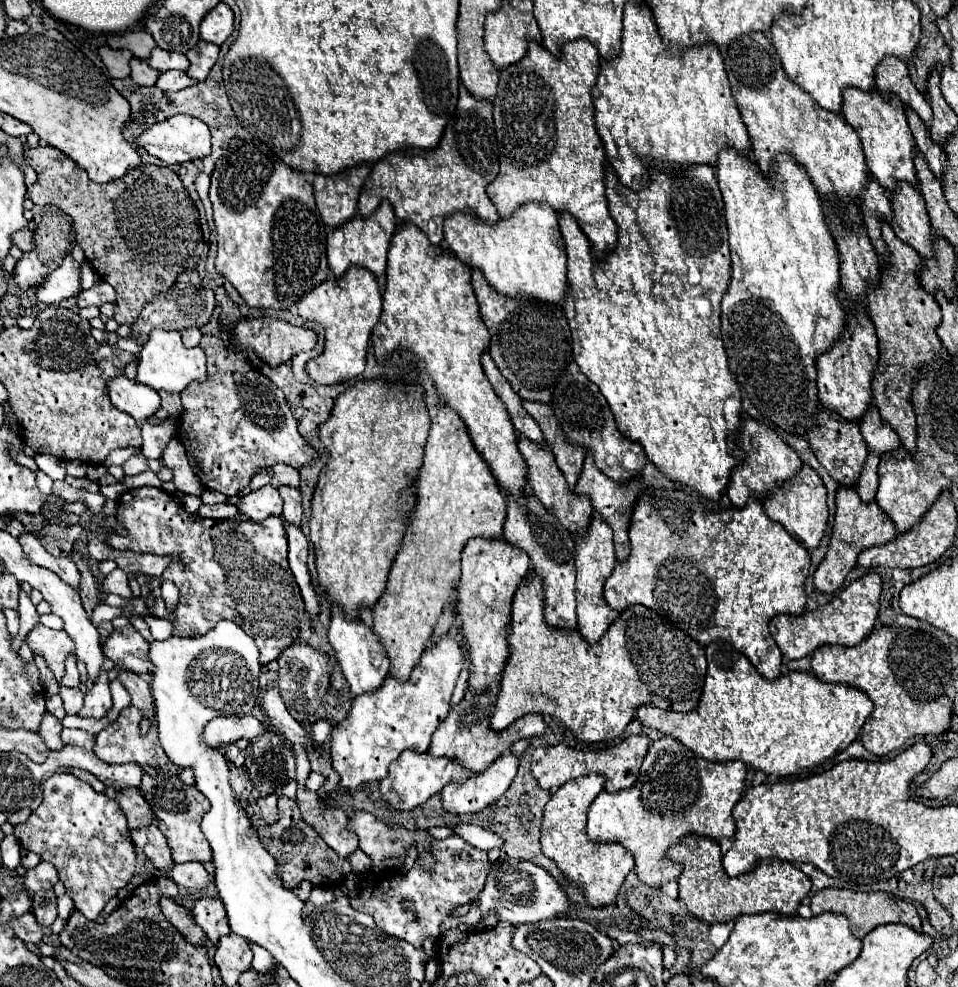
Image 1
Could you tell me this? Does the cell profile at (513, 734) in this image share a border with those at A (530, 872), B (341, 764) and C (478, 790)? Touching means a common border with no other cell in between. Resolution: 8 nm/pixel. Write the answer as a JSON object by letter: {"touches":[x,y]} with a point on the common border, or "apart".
{"A":"apart","B":{"touches":[436,729]},"C":{"touches":[491,763]}}

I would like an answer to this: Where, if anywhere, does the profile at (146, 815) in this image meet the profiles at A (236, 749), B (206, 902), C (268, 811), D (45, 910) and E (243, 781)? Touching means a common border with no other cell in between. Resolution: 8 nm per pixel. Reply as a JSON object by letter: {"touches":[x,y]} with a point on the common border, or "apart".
{"A":"apart","B":"apart","C":"apart","D":"apart","E":"apart"}

